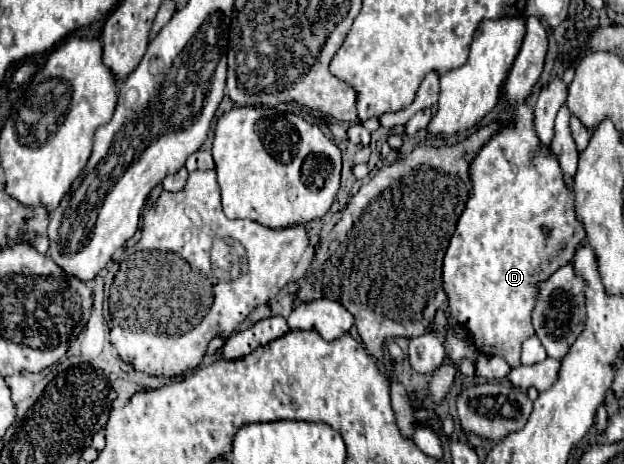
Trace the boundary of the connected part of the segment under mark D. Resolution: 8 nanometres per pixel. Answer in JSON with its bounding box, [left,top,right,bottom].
[442,18,586,368]

